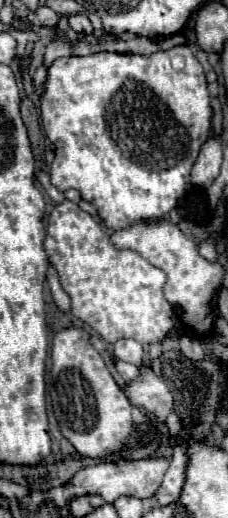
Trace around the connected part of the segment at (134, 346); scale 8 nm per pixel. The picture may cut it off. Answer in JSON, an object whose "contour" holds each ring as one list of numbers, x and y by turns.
{"contour":[[117,340,117,342,113,344,113,356,115,356,117,360,131,362,131,364,135,364,135,366,141,366,145,352,143,352,141,344,135,342,135,340]]}

